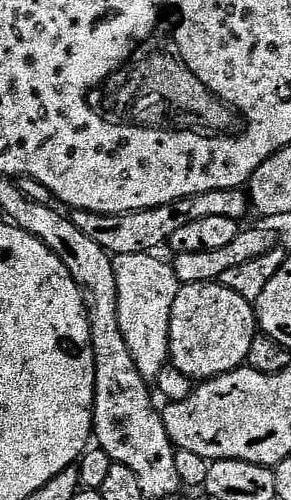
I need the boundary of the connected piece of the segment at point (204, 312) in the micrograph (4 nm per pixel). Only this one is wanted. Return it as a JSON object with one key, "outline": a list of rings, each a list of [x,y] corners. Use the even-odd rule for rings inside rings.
{"outline":[[[220,281],[204,282],[203,284],[184,284],[181,290],[175,296],[175,308],[171,308],[171,336],[169,337],[169,362],[181,374],[186,374],[189,378],[197,378],[196,380],[208,380],[217,378],[221,374],[230,374],[233,370],[240,370],[245,366],[247,360],[247,352],[251,350],[251,340],[259,332],[257,324],[257,311],[254,303],[243,300],[243,296],[239,296],[239,292],[231,292],[231,288],[222,286]]]}

